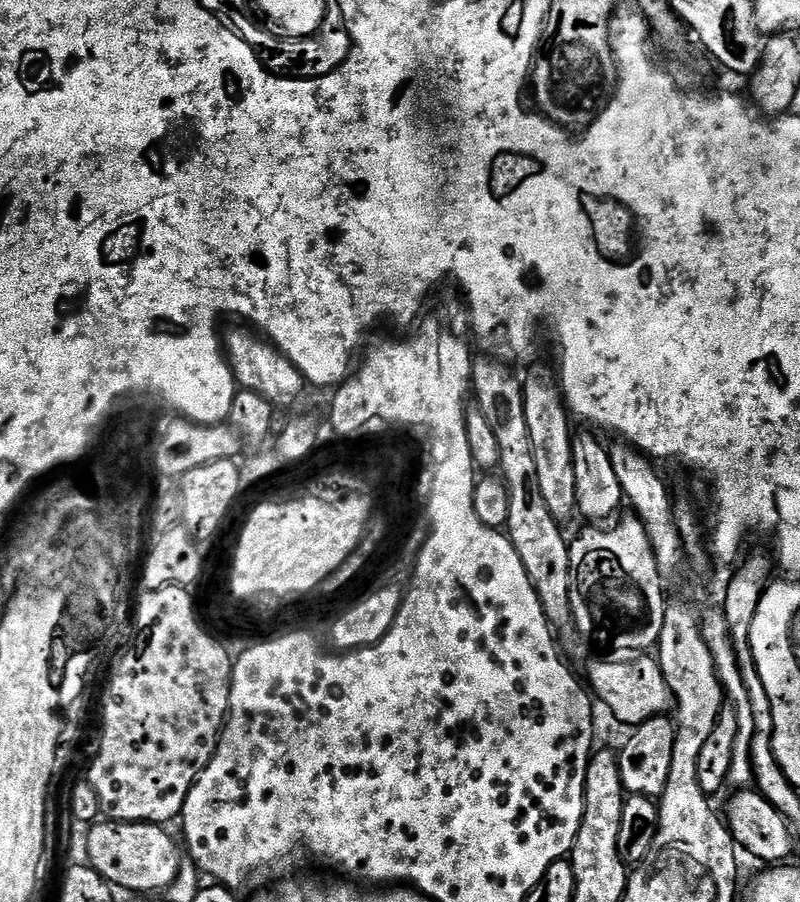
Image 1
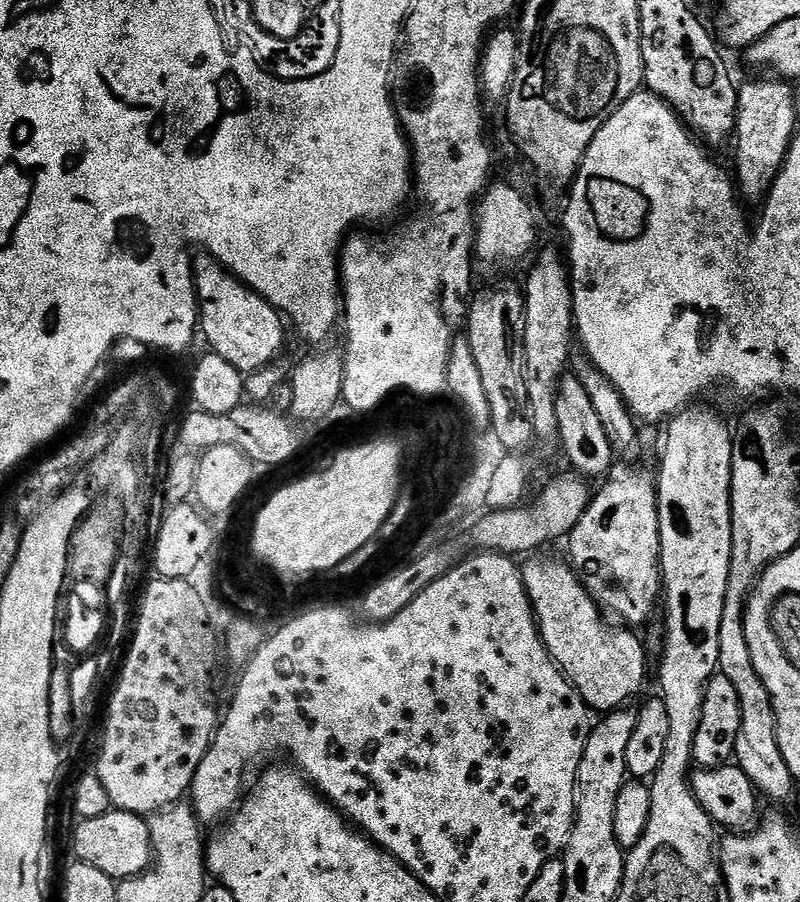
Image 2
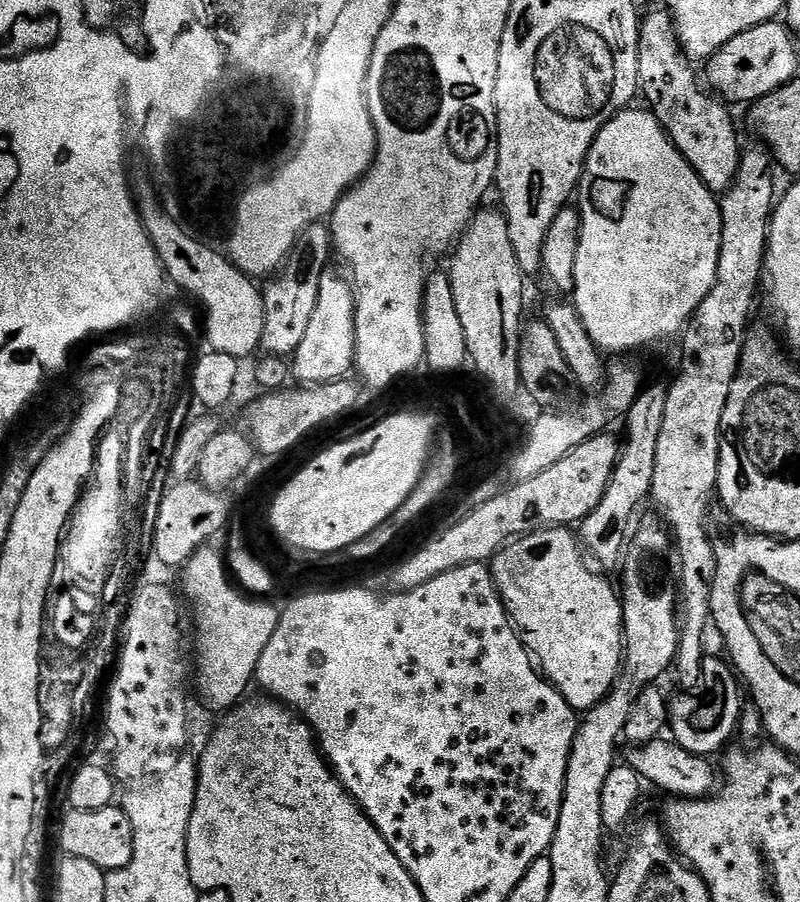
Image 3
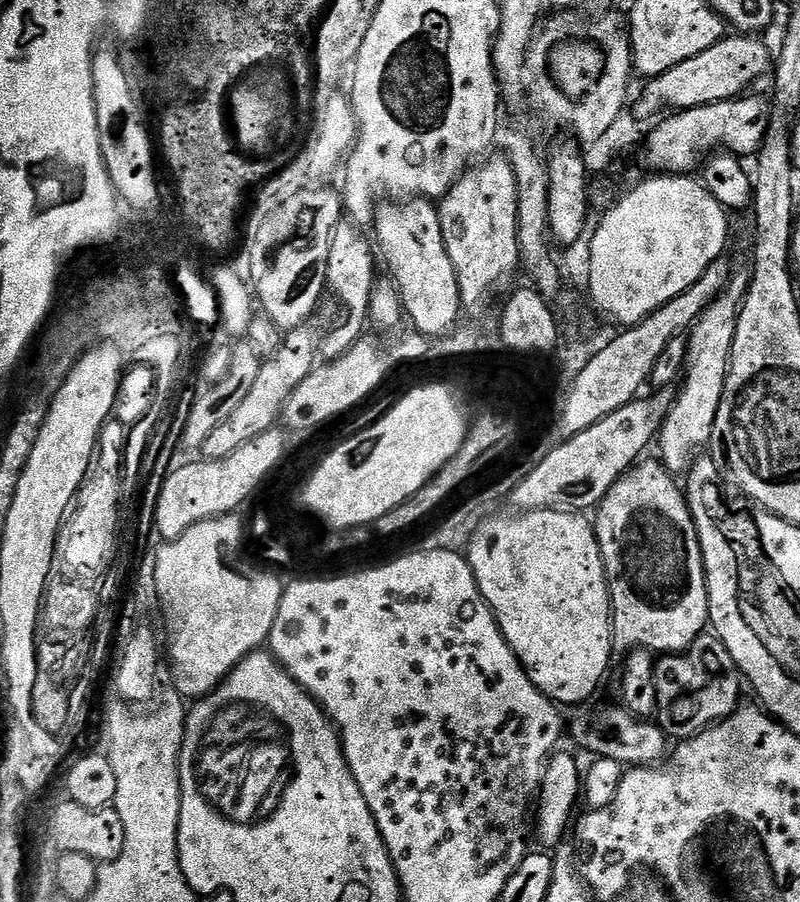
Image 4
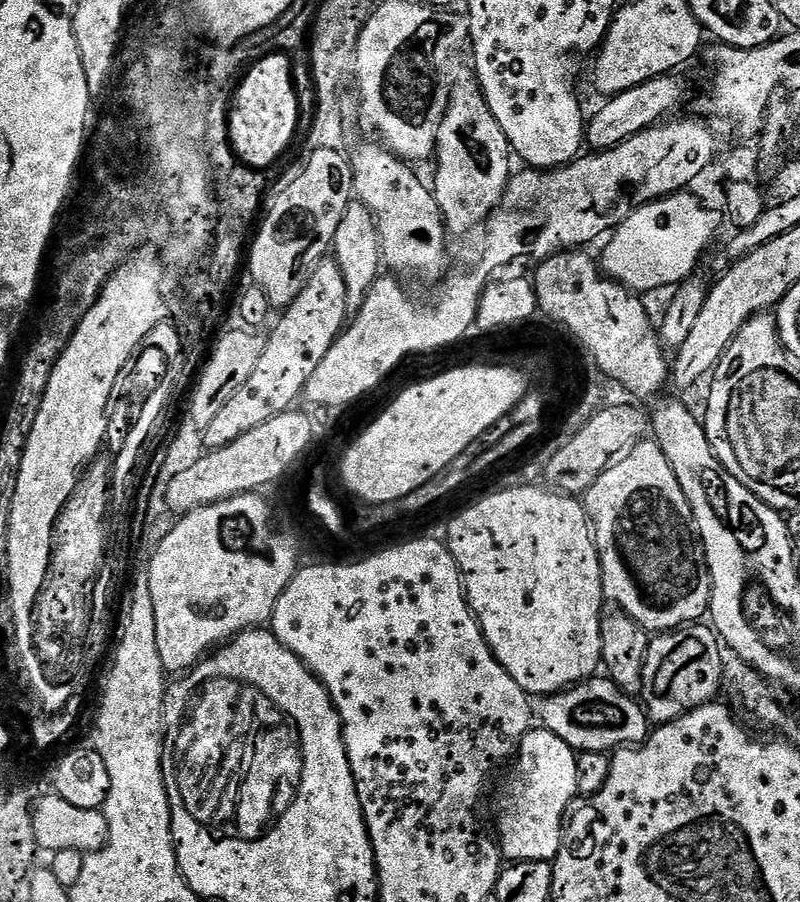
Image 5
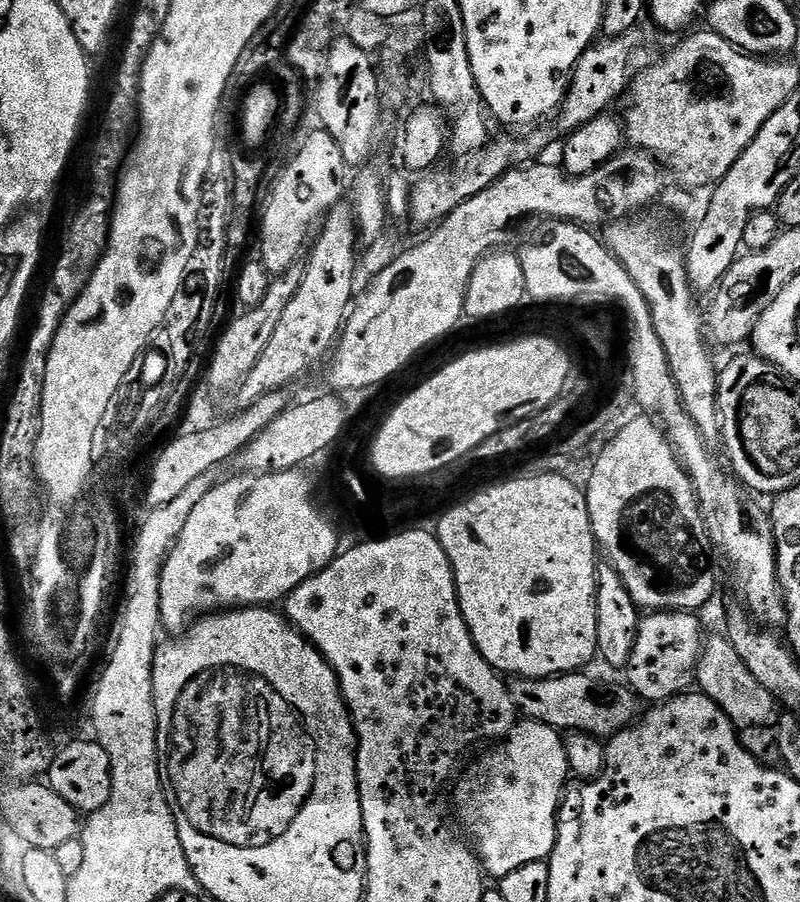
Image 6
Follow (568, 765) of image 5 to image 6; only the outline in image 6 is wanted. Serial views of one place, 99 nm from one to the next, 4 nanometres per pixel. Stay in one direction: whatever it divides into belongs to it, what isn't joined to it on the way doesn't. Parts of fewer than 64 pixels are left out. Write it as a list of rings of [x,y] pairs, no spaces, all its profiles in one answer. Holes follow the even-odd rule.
[[[525,719],[517,723],[503,740],[489,747],[489,752],[481,760],[474,761],[469,768],[467,765],[455,781],[455,815],[456,812],[460,815],[465,830],[476,839],[474,848],[480,857],[480,867],[489,877],[499,878],[510,874],[510,870],[518,870],[518,866],[526,866],[526,862],[547,861],[554,850],[558,813],[566,792],[564,779],[570,776],[564,741],[565,737],[549,724]]]

